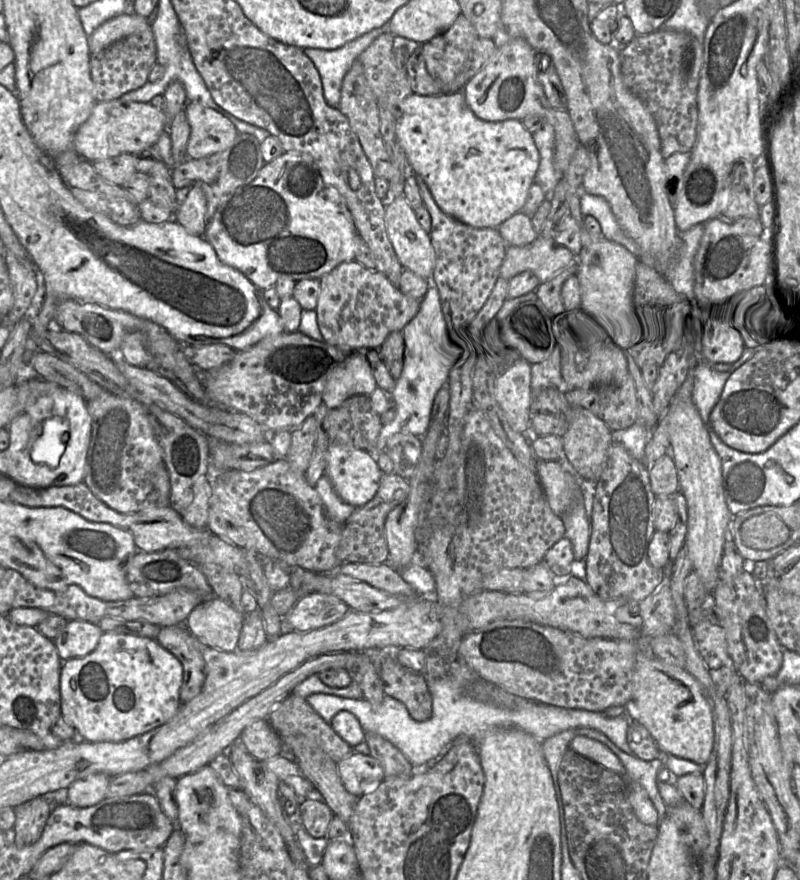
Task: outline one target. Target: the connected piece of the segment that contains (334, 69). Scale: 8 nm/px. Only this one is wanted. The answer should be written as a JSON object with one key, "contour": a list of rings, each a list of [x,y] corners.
{"contour":[[[388,23],[346,43],[340,48],[324,50],[317,48],[303,49],[317,68],[323,86],[325,100],[329,105],[339,106],[341,86],[360,54],[381,34],[389,32]]]}

